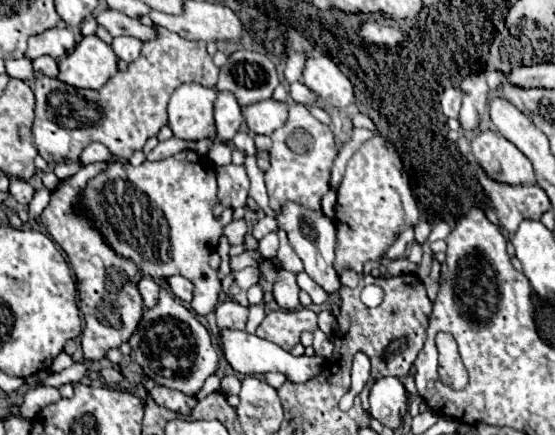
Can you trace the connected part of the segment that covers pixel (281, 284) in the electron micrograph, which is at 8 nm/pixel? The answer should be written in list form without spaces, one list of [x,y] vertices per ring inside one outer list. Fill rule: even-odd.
[[[280,270],[278,278],[274,282],[274,300],[278,302],[278,306],[284,310],[296,310],[298,292],[300,292],[300,288],[296,284],[296,274]]]

